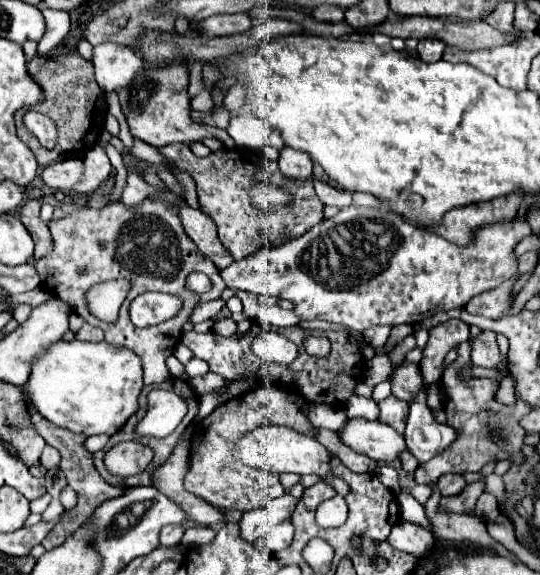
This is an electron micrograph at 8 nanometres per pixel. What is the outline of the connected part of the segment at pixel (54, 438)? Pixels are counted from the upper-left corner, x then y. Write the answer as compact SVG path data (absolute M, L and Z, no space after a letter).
M25 400L25 402L27 402L29 416L31 416L31 422L33 422L35 430L45 438L45 442L47 442L49 446L53 446L53 448L57 448L57 450L61 452L61 470L63 470L63 474L67 476L67 484L69 484L69 486L77 492L77 496L79 496L77 506L71 508L71 510L65 510L65 512L61 514L61 520L53 526L53 530L49 532L49 536L43 540L45 550L51 550L51 548L63 544L63 540L65 540L71 532L75 532L75 530L93 514L93 510L95 510L103 500L113 498L113 496L119 496L119 494L123 494L123 490L109 486L109 484L99 476L99 472L95 470L95 466L93 466L93 462L91 462L91 454L83 448L83 442L85 442L87 436L67 432L65 428L55 428L55 424L47 424L47 420L43 420L43 416L39 416L39 414L31 408L31 402L29 402L29 400Z

